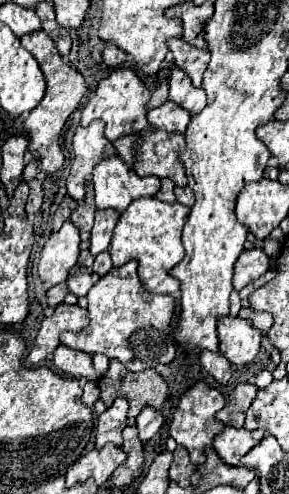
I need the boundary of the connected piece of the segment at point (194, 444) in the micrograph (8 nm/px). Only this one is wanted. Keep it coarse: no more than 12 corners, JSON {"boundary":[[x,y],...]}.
{"boundary":[[196,382],[180,400],[170,436],[200,464],[222,432],[220,390]]}

